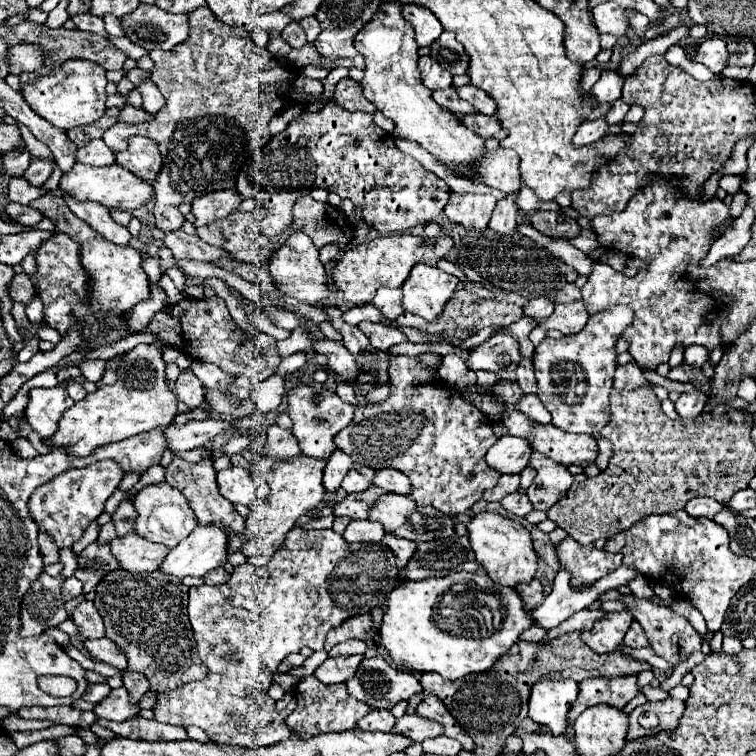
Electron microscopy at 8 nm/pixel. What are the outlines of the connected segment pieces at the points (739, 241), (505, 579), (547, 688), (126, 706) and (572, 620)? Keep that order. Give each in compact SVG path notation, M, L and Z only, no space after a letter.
M745 208L743 214L733 222L733 228L729 228L727 234L723 234L717 242L713 242L709 256L705 258L705 264L715 264L717 260L725 256L737 256L741 248L749 242L749 228L755 220L755 214L751 208Z
M479 512L473 514L467 526L467 536L471 540L471 548L475 552L475 558L479 564L487 570L489 578L495 584L503 586L517 586L527 584L533 580L537 570L537 554L531 544L531 534L527 528L523 528L517 520L505 518L497 512Z
M539 680L531 688L529 718L545 724L553 734L563 734L571 728L567 718L573 702L577 700L579 684L573 680Z
M121 686L121 688L113 690L101 704L97 704L93 712L95 712L99 718L123 722L123 720L129 720L129 718L137 716L137 714L141 712L141 708L131 702L127 688Z
M587 608L585 610L579 610L573 616L569 616L567 620L563 620L557 628L549 630L549 634L543 638L543 642L545 640L551 640L551 638L555 638L555 636L559 636L563 632L569 632L569 630L579 630L579 632L589 630L597 622L597 618L601 620L603 616L607 616L607 612L601 610L601 608L595 608L595 610L587 610Z

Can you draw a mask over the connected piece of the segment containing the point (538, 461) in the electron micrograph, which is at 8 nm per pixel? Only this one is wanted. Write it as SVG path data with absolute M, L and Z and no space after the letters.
M537 452L531 454L529 466L537 470L535 480L527 488L527 496L535 510L549 510L573 484L573 476L567 466L557 464Z

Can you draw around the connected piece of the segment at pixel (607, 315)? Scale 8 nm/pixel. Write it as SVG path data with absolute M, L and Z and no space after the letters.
M609 308L597 316L589 316L587 326L561 340L545 338L533 356L537 376L537 396L553 416L553 426L563 432L593 434L609 422L609 390L617 368L615 344L625 326L633 322L629 308Z

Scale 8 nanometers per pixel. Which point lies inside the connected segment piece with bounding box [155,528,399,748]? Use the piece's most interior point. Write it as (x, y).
(244, 628)

